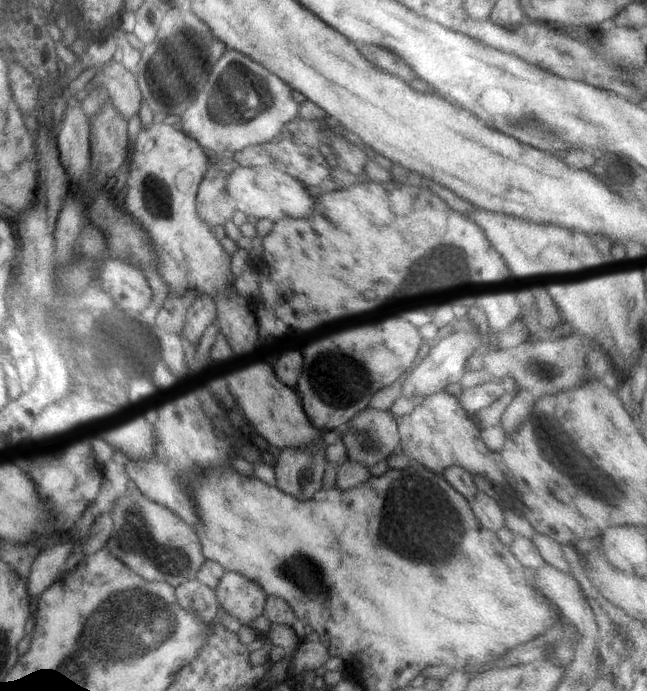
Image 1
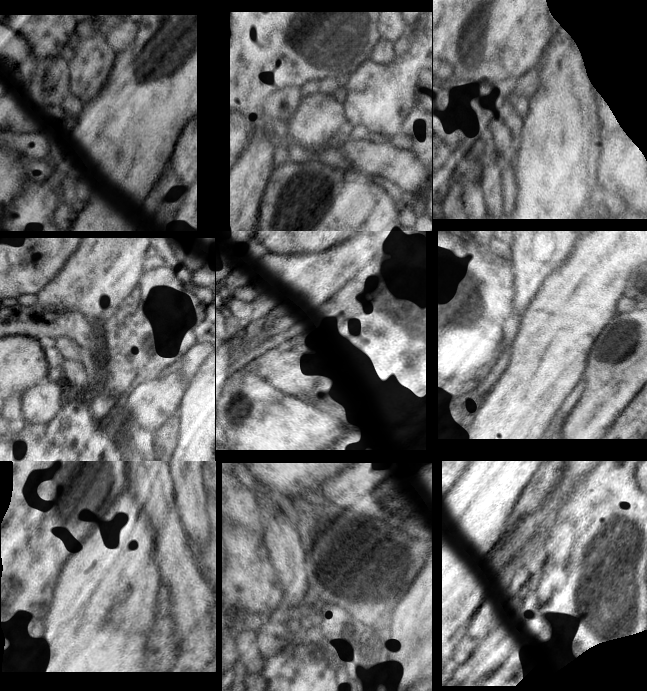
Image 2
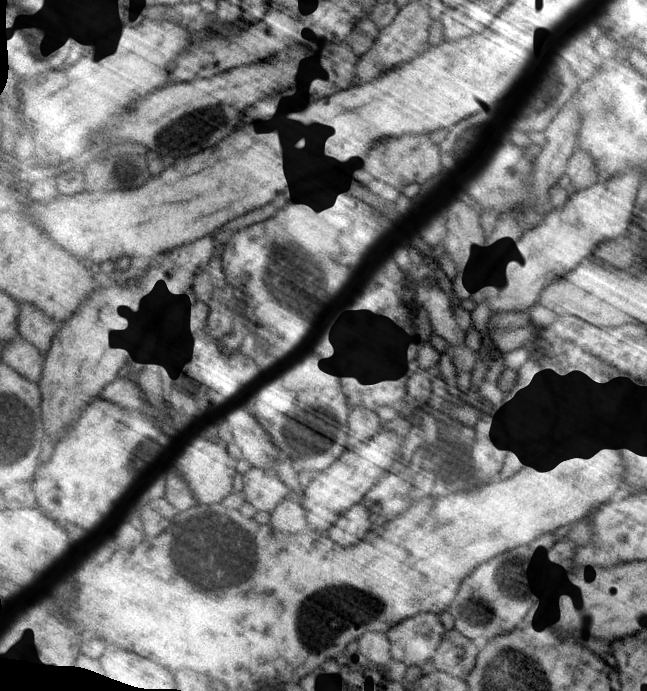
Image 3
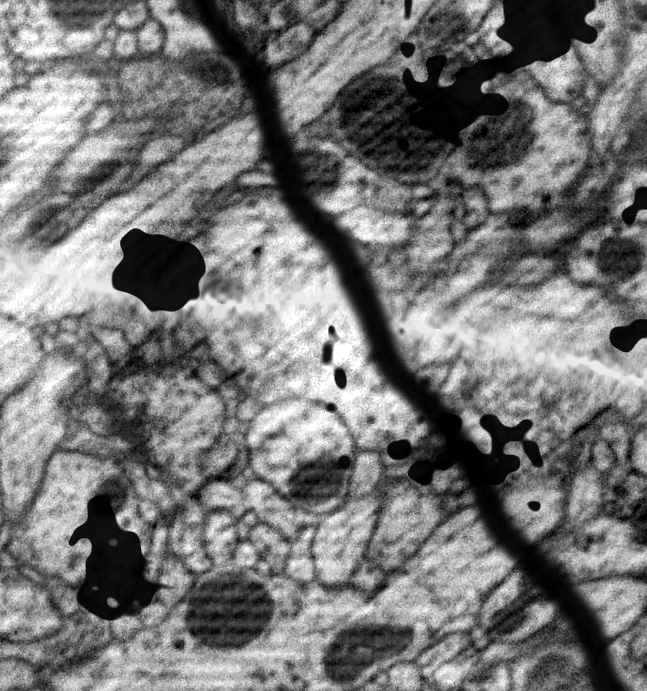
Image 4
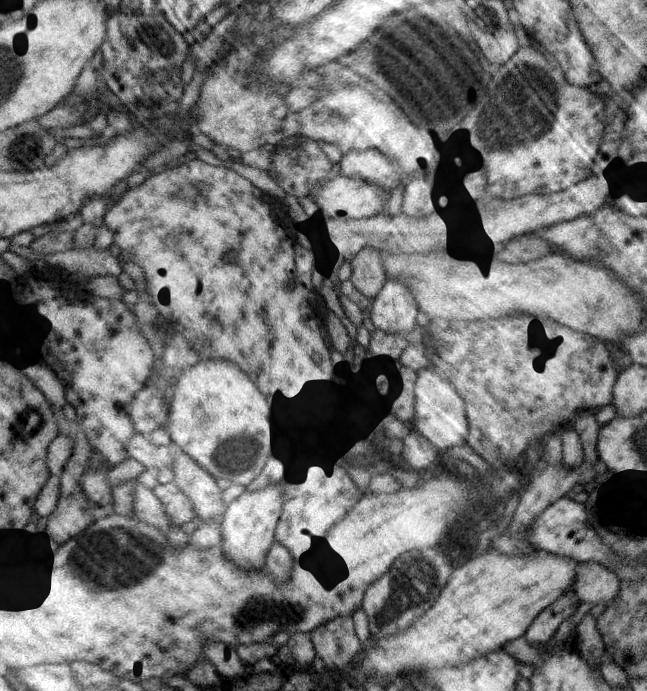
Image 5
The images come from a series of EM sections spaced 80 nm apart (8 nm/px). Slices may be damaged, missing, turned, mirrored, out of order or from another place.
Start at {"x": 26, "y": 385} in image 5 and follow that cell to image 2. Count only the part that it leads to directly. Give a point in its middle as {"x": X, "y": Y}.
{"x": 487, "y": 15}

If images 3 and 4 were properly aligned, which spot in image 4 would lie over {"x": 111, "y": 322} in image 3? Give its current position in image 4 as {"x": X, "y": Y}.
{"x": 57, "y": 379}

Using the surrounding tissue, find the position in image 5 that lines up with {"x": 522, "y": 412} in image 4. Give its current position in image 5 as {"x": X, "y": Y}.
{"x": 488, "y": 380}

